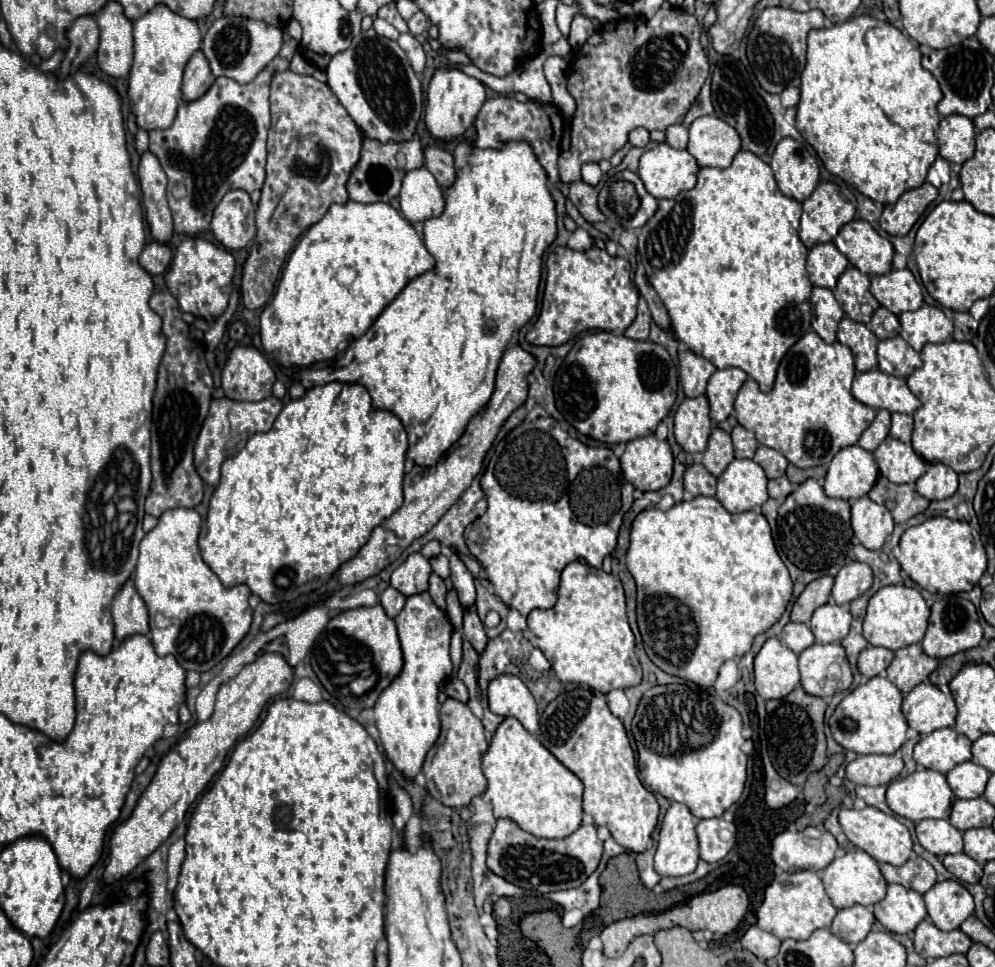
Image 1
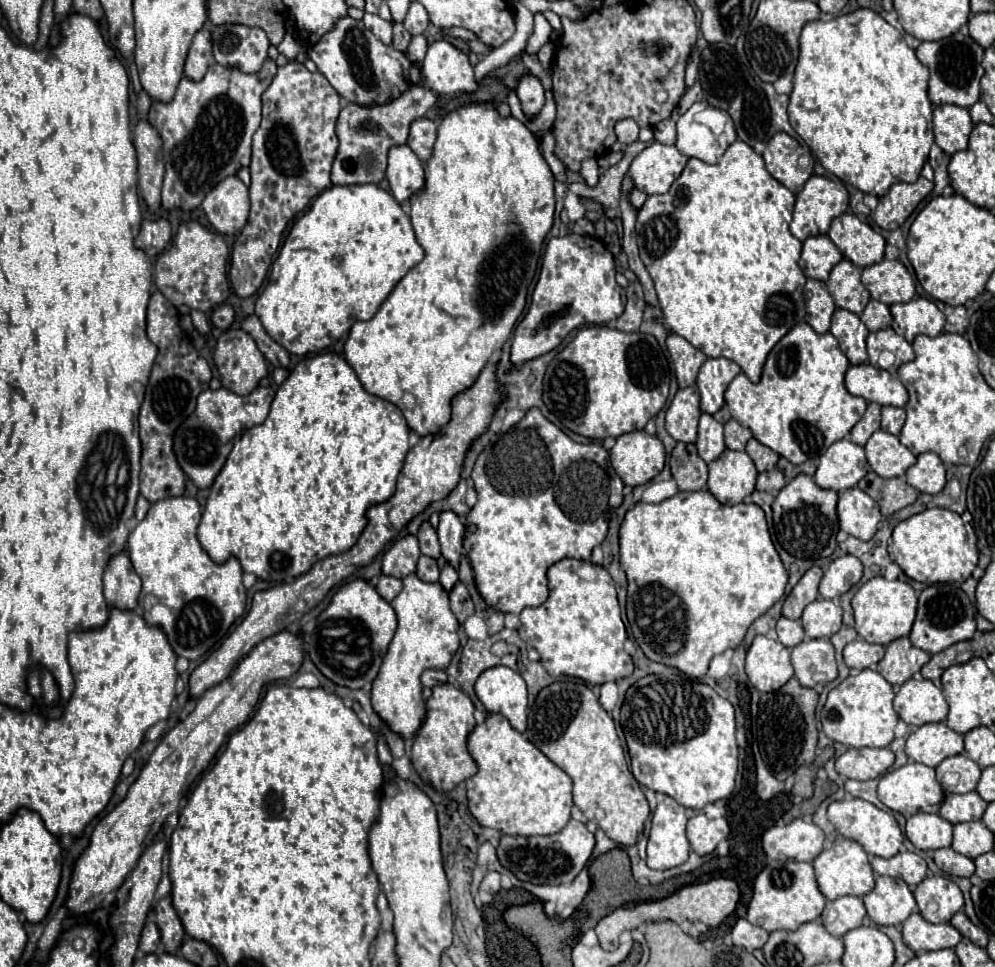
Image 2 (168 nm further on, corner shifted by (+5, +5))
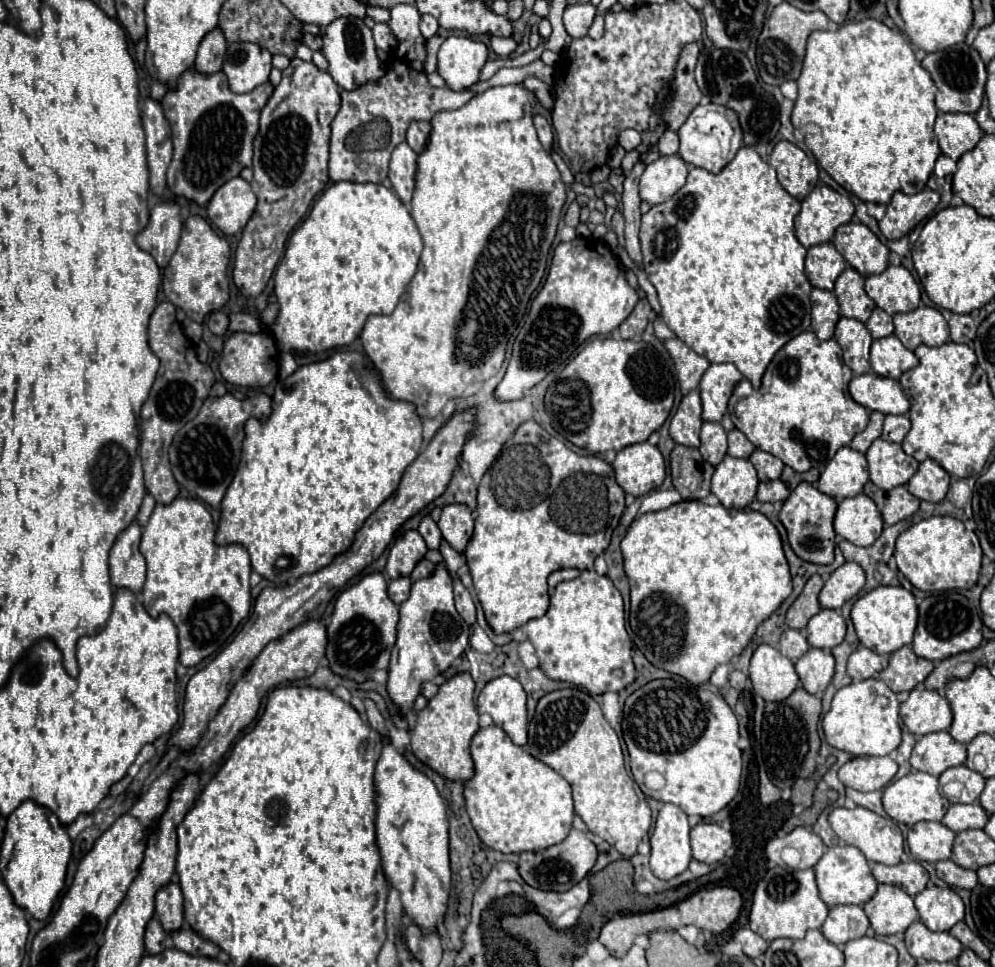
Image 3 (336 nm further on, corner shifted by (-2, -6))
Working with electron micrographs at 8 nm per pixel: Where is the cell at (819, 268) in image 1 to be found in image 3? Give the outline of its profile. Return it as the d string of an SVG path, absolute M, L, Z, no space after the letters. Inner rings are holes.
M818 244L808 250L806 256L806 276L814 288L832 290L836 278L846 268L846 260L842 254L830 244Z

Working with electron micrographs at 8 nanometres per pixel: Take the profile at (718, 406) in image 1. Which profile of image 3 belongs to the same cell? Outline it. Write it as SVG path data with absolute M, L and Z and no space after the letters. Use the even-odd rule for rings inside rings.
M712 364L702 380L700 380L700 396L702 396L702 418L706 422L720 422L726 414L728 400L736 388L736 384L744 376L738 372L734 364Z

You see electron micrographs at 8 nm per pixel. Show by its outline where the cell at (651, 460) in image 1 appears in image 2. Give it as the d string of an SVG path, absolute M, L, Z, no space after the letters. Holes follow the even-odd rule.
M633 431L617 437L617 443L609 453L615 473L629 487L649 483L665 465L663 443L645 431Z

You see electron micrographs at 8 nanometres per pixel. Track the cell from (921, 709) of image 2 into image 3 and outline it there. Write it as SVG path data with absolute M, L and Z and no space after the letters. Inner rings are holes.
M917 687L910 692L908 700L900 704L900 718L910 734L924 736L948 730L952 724L952 710L948 700L938 692Z

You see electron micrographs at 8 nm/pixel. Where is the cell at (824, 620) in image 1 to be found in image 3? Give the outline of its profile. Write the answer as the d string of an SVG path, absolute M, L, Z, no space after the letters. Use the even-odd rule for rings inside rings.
M820 610L808 622L808 642L812 648L832 650L846 636L846 622L836 610Z

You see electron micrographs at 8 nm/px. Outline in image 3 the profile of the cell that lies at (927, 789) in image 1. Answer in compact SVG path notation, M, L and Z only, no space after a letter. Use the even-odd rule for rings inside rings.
M918 770L888 784L882 802L886 814L906 826L922 820L942 820L950 806L940 794L938 778Z

